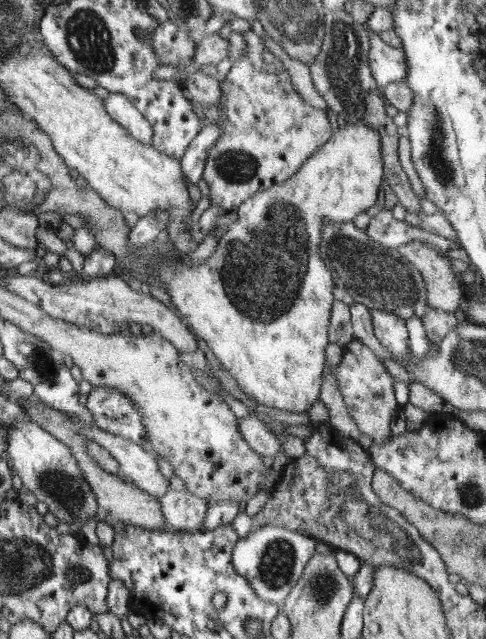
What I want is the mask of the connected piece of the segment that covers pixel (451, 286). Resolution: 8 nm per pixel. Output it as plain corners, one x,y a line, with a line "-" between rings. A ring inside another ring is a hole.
408,242
397,249
403,259
421,274
427,292
427,306
446,313
456,313
463,301
462,284
449,262
422,242

